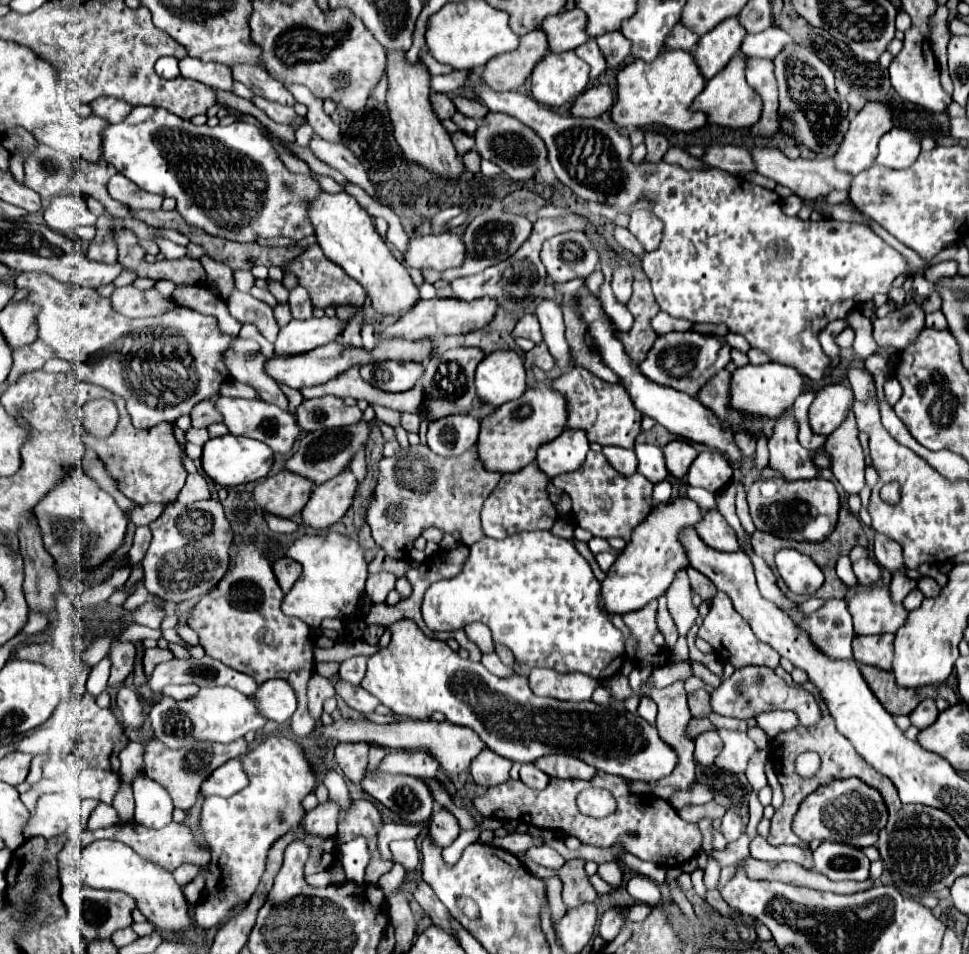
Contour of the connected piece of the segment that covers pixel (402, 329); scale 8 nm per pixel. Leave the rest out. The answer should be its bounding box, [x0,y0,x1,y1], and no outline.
[382,297,498,339]

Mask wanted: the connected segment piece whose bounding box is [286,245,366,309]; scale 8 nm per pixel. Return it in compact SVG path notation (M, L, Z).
M310 245L302 255L298 255L292 263L288 263L286 269L290 269L292 273L298 275L298 281L300 281L302 287L308 289L308 293L310 293L310 297L314 301L314 307L324 309L330 303L362 305L366 301L366 291L362 289L362 285L358 285L358 281L346 277L346 273L342 273L342 267L338 267L330 259L326 259L320 245Z

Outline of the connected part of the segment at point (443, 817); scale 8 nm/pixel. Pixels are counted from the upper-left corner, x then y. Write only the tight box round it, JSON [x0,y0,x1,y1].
[428,809,460,849]

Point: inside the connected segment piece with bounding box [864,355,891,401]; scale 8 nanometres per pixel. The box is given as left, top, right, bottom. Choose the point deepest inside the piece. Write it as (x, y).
(878, 366)

